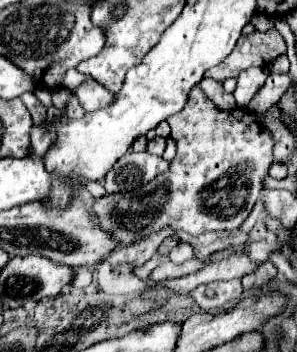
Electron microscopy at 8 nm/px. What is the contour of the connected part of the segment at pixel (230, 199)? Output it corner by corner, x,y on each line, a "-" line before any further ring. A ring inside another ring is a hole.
198,86
190,90
184,110
170,116
166,122
170,124
170,138
176,140
176,156
170,162
166,174
160,174
156,180
148,182
148,186
142,186
140,196
136,190
126,194
108,194
94,202
94,214
100,220
100,226
106,232
114,234
116,240
122,240
122,246
134,242
136,236
144,238
152,232
162,230
164,226
170,226
172,230
184,230
192,236
212,230
240,228
240,224
252,212
252,206
260,196
260,190
264,188
264,178
268,176
268,168
274,164
272,134
266,126
262,126
256,120
254,112
244,110
240,106
232,110
222,110

